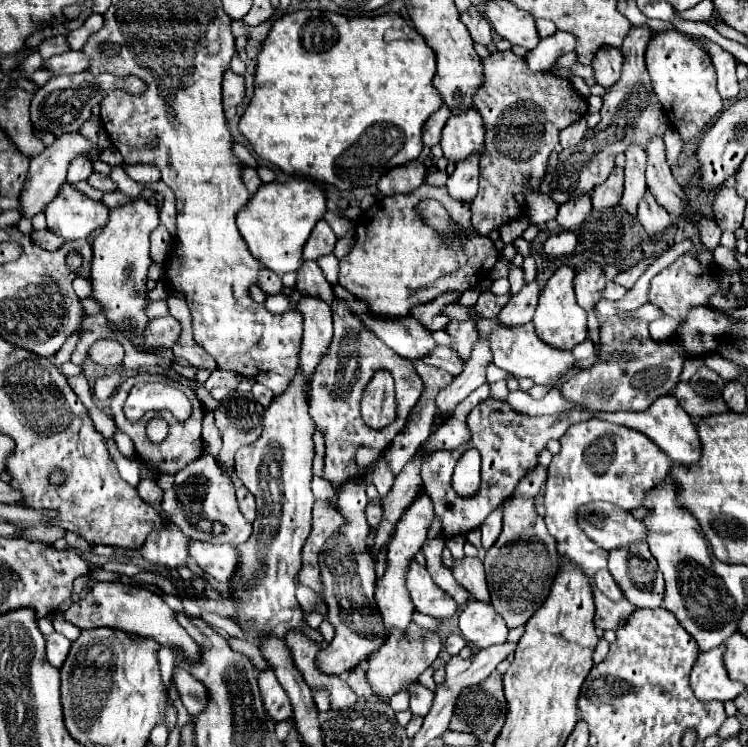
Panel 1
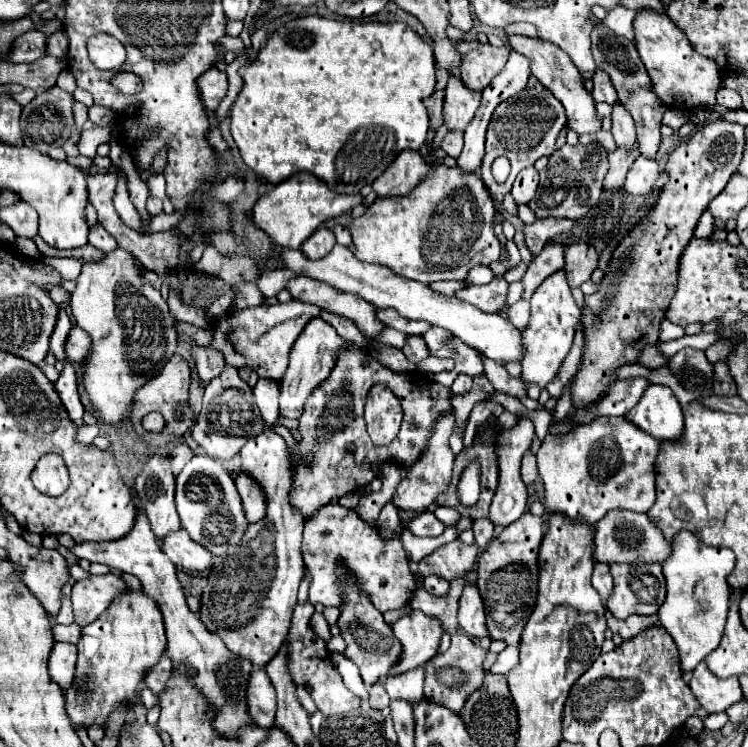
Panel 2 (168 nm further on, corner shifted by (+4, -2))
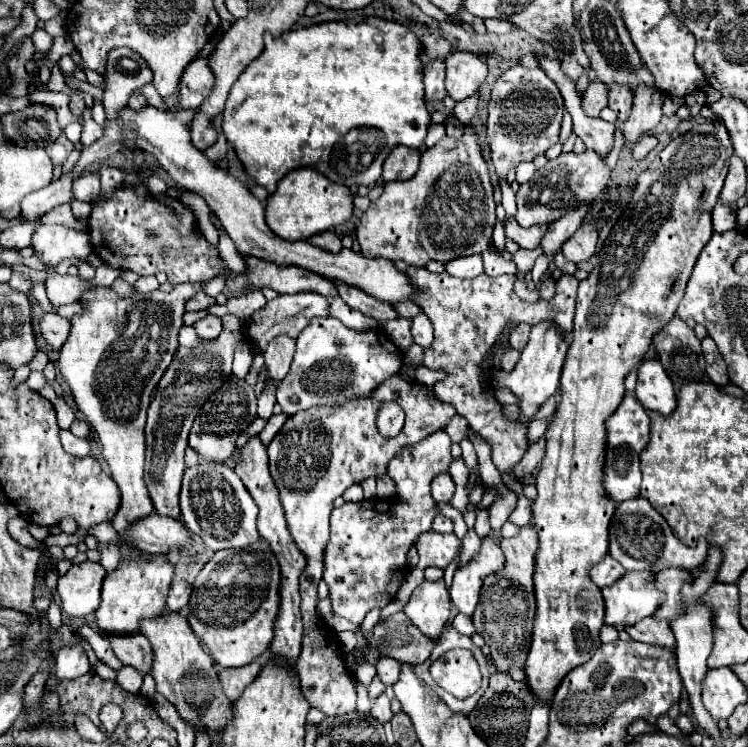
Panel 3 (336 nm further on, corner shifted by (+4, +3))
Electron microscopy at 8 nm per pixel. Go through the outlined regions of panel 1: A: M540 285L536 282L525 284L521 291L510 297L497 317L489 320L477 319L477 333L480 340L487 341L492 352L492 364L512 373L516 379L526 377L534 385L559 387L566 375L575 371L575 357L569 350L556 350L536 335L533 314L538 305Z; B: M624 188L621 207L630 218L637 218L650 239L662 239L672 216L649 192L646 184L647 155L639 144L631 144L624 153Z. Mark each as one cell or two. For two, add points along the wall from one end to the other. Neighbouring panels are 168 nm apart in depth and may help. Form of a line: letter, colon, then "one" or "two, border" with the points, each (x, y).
A: two, border (493, 319), (507, 326), (531, 322)
B: two, border (647, 189), (638, 203), (635, 211), (636, 217)

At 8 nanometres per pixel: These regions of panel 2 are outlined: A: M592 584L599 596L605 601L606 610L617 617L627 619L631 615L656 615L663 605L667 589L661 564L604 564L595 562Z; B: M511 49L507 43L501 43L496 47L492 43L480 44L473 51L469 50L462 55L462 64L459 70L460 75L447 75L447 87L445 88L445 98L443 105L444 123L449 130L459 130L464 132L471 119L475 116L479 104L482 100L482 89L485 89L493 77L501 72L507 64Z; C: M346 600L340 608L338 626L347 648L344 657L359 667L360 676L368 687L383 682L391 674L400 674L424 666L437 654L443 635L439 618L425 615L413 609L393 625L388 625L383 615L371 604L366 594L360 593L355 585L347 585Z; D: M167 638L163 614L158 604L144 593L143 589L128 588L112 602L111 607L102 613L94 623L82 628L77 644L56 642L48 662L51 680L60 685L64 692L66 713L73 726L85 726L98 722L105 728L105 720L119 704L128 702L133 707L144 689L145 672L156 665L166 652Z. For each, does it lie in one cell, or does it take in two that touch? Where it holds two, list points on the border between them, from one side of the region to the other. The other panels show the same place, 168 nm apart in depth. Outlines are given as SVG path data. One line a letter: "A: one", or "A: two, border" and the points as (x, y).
A: two, border (610, 564), (609, 572), (613, 579), (613, 585), (610, 595), (604, 600)
B: two, border (460, 75), (468, 87), (481, 91)
C: two, border (391, 625), (391, 631), (401, 646), (398, 658), (391, 670), (392, 673)
D: two, border (76, 644), (77, 657), (74, 679), (63, 691)

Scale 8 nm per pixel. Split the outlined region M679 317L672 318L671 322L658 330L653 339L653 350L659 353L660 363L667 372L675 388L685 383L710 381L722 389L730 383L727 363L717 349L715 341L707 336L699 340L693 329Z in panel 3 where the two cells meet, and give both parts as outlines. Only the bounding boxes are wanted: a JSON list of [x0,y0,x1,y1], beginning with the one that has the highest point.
[[652,317,708,388],[702,336,730,389]]

